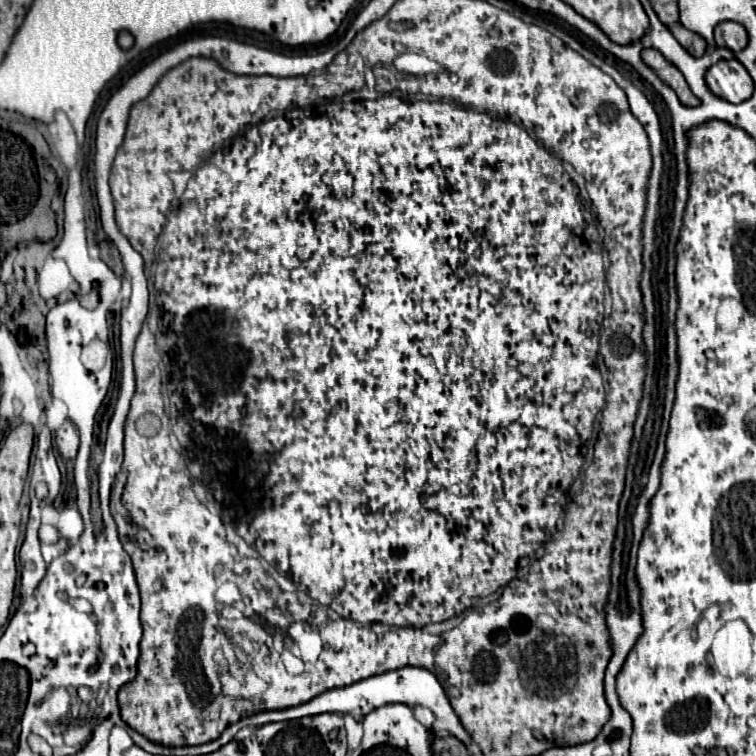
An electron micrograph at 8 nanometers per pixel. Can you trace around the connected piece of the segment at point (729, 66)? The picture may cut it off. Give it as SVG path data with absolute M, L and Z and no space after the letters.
M717 61L705 75L707 87L729 103L741 103L753 95L753 79L747 69L737 61Z

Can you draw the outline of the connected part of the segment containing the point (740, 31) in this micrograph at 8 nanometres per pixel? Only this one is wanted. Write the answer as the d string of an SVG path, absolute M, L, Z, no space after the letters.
M723 21L718 24L714 30L714 39L717 46L722 46L723 42L733 53L747 47L747 31L735 21Z

